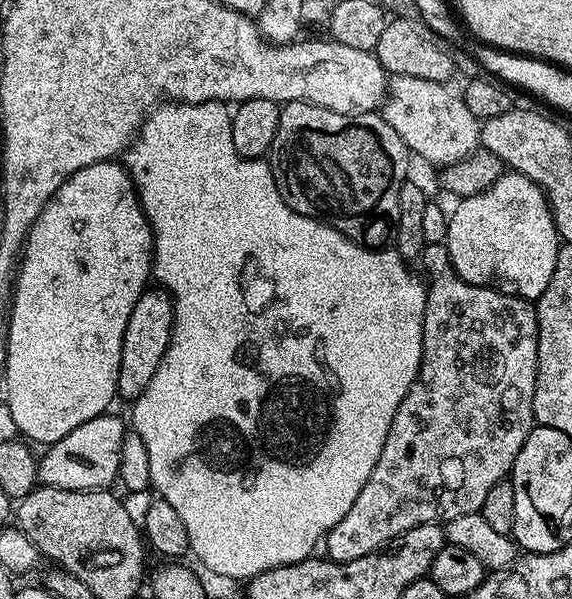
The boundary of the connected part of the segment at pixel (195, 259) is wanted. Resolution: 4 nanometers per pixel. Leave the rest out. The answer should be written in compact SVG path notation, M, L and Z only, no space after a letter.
M210 100L200 104L168 102L159 105L144 120L139 135L131 141L126 149L126 156L127 173L131 175L131 180L135 183L135 193L139 195L139 201L148 222L151 223L151 233L155 239L153 276L158 287L170 292L171 301L175 304L175 321L171 331L171 344L165 350L165 358L161 358L161 366L157 366L157 374L153 374L153 382L149 382L149 386L145 386L143 393L133 401L132 408L135 409L131 412L131 420L135 423L135 432L139 435L140 442L143 443L143 452L147 455L147 472L151 475L152 486L159 491L156 492L158 499L169 502L169 506L173 506L173 510L177 510L181 522L185 522L185 531L189 533L190 555L196 556L209 571L216 572L217 575L224 576L227 580L246 582L265 570L273 570L277 566L289 566L308 559L314 553L311 551L318 544L320 547L327 531L333 526L337 526L337 522L341 522L341 518L345 518L345 514L349 514L349 506L353 506L353 502L357 502L357 494L361 494L361 486L365 486L365 482L369 482L369 474L373 474L373 466L377 466L377 458L381 458L381 446L385 446L385 438L389 434L393 414L397 414L397 406L401 406L409 386L413 386L413 382L419 373L421 354L423 353L423 319L425 318L425 302L427 301L427 284L422 279L419 281L407 269L410 268L408 261L404 260L398 252L364 248L362 244L356 244L348 236L342 236L339 231L329 227L326 222L314 220L305 214L297 214L297 210L290 208L279 192L279 187L275 184L275 169L271 167L270 163L263 158L246 160L241 154L237 154L237 150L233 146L231 112L226 103Z

